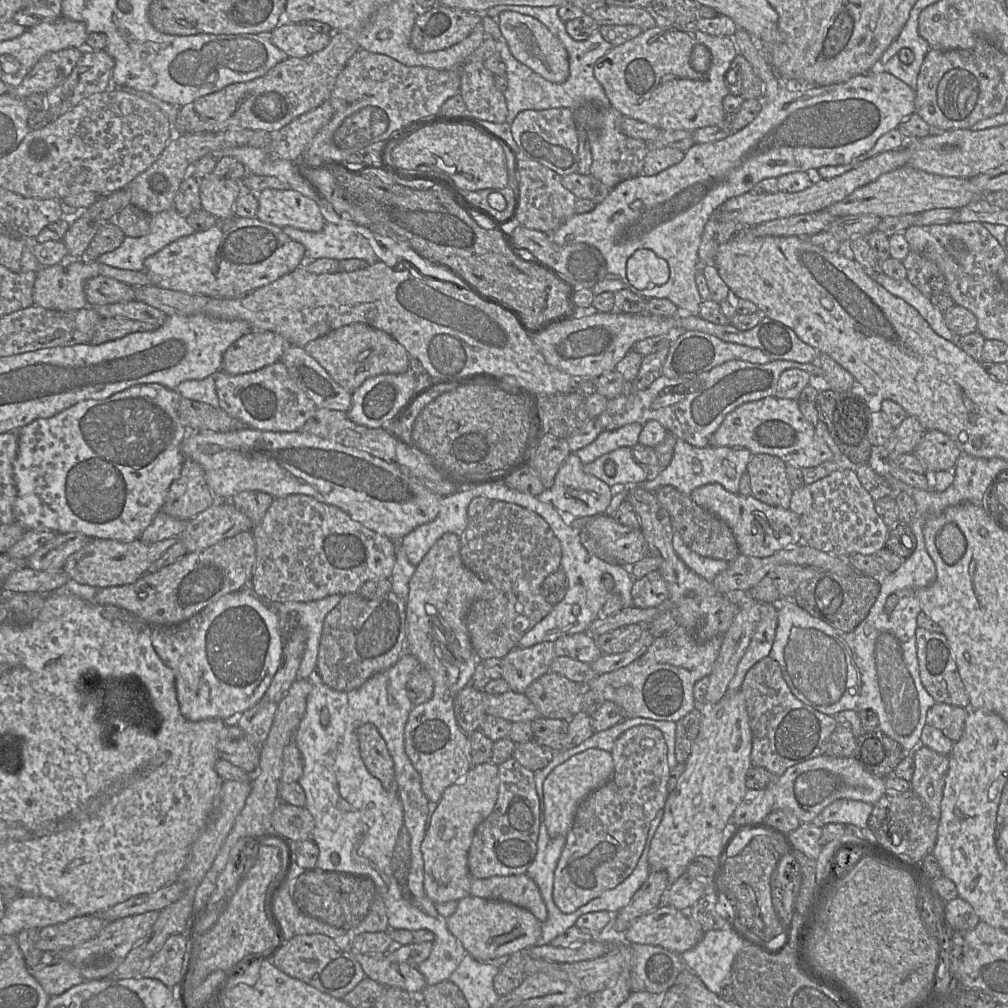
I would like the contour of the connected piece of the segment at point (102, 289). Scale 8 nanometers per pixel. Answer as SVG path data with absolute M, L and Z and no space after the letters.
M96 276L84 285L88 306L100 306L137 300L134 289L113 278Z

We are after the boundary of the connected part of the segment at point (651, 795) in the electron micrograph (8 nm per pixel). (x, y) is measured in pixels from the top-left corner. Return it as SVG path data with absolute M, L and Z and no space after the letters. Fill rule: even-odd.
M637 725L626 730L614 743L611 755L614 774L579 805L573 825L554 872L553 901L570 914L622 883L634 871L645 847L651 822L668 798L668 746L662 732L651 725Z

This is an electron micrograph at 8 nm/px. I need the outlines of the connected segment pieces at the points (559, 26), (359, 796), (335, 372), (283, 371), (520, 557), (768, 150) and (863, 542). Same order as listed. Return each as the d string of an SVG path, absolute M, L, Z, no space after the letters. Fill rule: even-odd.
M508 4L502 5L502 12L506 10L515 11L523 15L536 18L543 23L550 32L555 35L564 45L569 56L570 74L564 83L552 83L535 73L526 65L516 60L510 52L510 49L504 39L498 21L486 14L480 14L481 23L484 26L486 37L490 36L496 43L496 51L500 54L501 59L506 64L506 76L508 86L504 92L507 102L507 123L512 124L516 116L525 110L544 110L548 108L567 107L572 111L583 103L599 105L602 107L610 107L610 101L600 83L595 78L594 66L599 58L609 52L613 45L607 42L601 35L600 31L594 32L588 39L584 41L574 40L566 30L565 22L558 15L558 6L528 6Z
M332 595L315 601L271 605L279 617L285 641L296 627L303 628L307 633L306 648L297 672L297 679L311 680L312 690L308 696L306 711L296 732L295 741L303 760L303 775L297 783L304 789L306 807L315 820L312 840L319 848L316 868L370 877L385 905L389 928L406 929L412 932L421 929L431 931L434 934L432 951L430 956L417 966L417 969L425 977L428 985L434 985L449 980L465 956L468 955L462 943L448 930L446 924L446 918L455 912L458 902L451 900L435 904L437 911L444 917L442 919L429 916L403 896L403 889L391 872L391 860L396 840L404 825L403 807L397 789L402 789L403 784L406 784L407 781L406 792L409 792L407 794L410 796L410 787L419 787L419 780L421 780L404 748L404 727L413 708L407 695L406 684L411 676L421 668L421 665L416 657L409 652L404 652L392 667L375 674L357 689L337 691L324 684L316 674L320 637L325 617L340 600L341 595ZM366 723L373 724L387 744L393 759L396 789L385 789L381 781L368 772L361 759L356 730Z
M361 323L340 327L310 341L304 350L341 387L353 393L364 381L383 374L403 374L410 360L405 348L387 333Z
M281 361L260 370L230 375L222 370L215 374L219 408L242 425L262 431L293 432L299 430L316 412L314 402L298 387Z
M478 497L468 505L467 528L460 535L464 565L484 583L484 593L469 608L466 626L478 661L500 658L517 647L519 640L553 608L541 593L545 579L560 569L561 545L548 523L538 514L519 505Z
M742 28L737 29L733 35L733 39L738 48L739 55L750 62L754 72L764 83L763 93L763 107L754 120L743 129L734 132L724 139L712 143L694 144L688 149L684 155L684 159L668 169L660 172L654 176L638 176L622 181L617 186L612 188L607 197L595 208L587 213L574 214L557 230L550 233L551 239L560 246L572 245L577 243L585 243L597 248L606 260L606 267L609 274L614 274L627 289L645 299L661 298L668 299L676 305L678 311L683 315L699 316L702 299L697 289L695 276L697 273L698 251L702 242L702 235L706 223L709 221L715 211L721 207L727 200L745 194L753 189L761 180L766 178L778 178L782 175L794 172L807 172L810 169L819 169L824 166L841 166L849 164L853 159L871 150L876 144L877 140L885 133L898 128L899 124L914 113L914 104L916 92L911 89L900 79L896 78L890 73L881 69L870 70L864 74L853 76L846 82L832 84L828 86L811 86L802 82L783 82L775 73L769 63L764 46L757 42L747 31ZM639 249L650 249L657 256L665 259L669 265L670 274L666 284L651 288L637 289L634 287L627 277L627 261Z
M847 468L794 490L789 509L799 518L802 544L837 557L848 557L857 553L873 555L885 547L890 528L877 514L874 503L856 472Z

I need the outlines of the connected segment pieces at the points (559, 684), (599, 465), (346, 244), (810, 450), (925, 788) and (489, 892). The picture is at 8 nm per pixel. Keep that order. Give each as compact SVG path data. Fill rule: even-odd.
M547 672L527 687L524 694L535 705L541 717L569 721L582 710L585 685L573 682L566 677Z
M630 447L605 454L594 462L583 465L582 469L611 487L613 495L621 492L620 488L652 481L647 479L647 473L635 462Z
M344 221L341 224L325 223L318 232L307 232L293 227L283 231L292 240L305 247L304 262L320 258L345 260L357 258L368 265L378 261L369 241L357 231L357 224Z
M768 396L758 401L744 403L730 412L710 438L709 446L743 447L750 450L754 455L769 454L777 456L781 458L785 464L798 466L801 469L816 467L834 458L830 448L817 434L816 427L808 422L802 415L799 408L799 401L796 399L779 399L775 396Z
M919 745L912 755L914 760L914 773L910 781L912 791L925 802L933 817L939 821L949 757L923 745Z
M526 873L510 876L472 878L471 896L501 900L529 910L541 923L548 916L540 890Z

